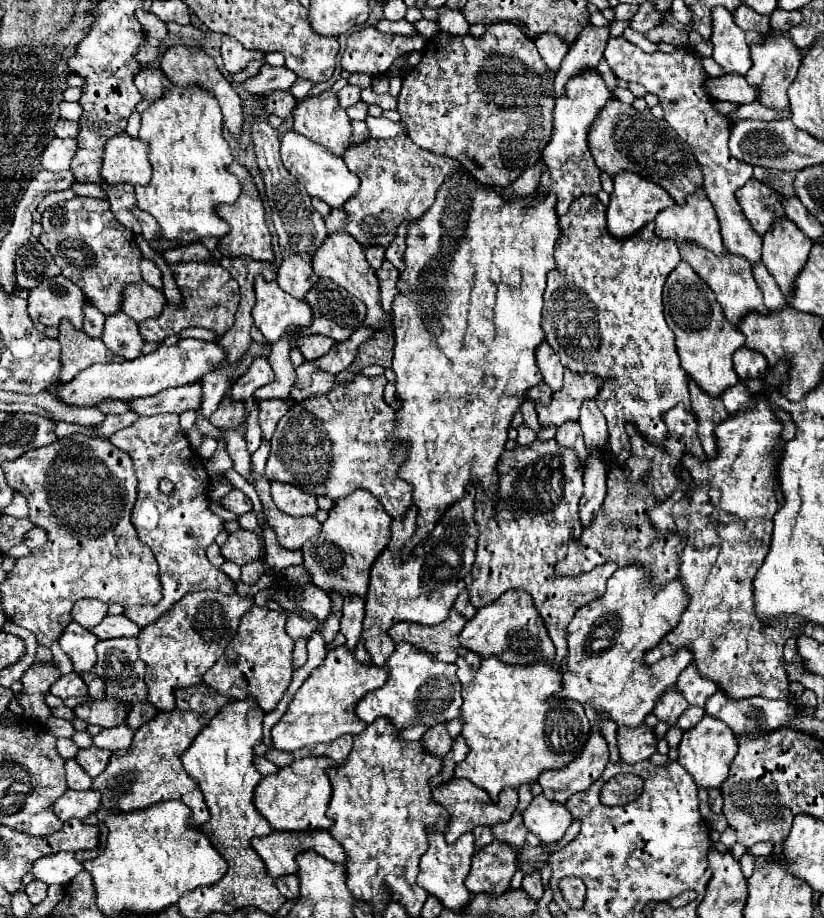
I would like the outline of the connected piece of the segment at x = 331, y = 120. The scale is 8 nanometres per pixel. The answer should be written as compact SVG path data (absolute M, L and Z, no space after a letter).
M333 91L307 97L295 107L295 131L323 145L327 151L343 157L351 145L351 119L339 107Z

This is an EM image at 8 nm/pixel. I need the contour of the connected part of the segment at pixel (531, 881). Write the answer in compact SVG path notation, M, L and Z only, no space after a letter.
M535 871L533 875L527 875L525 879L523 879L523 891L527 893L527 895L533 895L533 899L541 899L541 895L543 895L543 885L541 885L541 875L539 875L539 871Z

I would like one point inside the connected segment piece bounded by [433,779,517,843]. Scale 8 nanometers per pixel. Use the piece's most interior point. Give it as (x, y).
(468, 806)

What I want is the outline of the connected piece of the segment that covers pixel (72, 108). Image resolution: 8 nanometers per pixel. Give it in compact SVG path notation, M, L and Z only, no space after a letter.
M63 101L59 105L59 109L61 109L61 119L77 121L81 117L81 105L79 103L67 103L67 101Z

